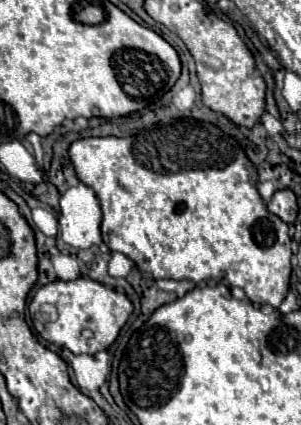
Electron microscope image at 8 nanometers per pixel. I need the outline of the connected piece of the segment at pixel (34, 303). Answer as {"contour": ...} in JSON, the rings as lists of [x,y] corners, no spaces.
{"contour":[[[79,277],[67,283],[65,281],[47,283],[33,295],[29,303],[29,313],[37,333],[47,343],[67,347],[75,355],[81,355],[81,353],[95,355],[97,351],[107,349],[117,339],[131,311],[133,311],[133,305],[125,295],[117,293],[115,289],[107,289],[105,285],[87,277]]]}

